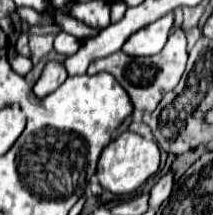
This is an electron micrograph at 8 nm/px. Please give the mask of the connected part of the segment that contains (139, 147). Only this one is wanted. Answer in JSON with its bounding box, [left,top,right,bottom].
[98,131,160,195]

